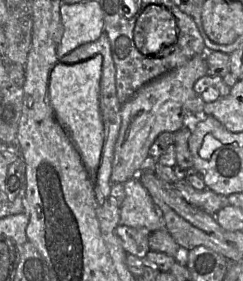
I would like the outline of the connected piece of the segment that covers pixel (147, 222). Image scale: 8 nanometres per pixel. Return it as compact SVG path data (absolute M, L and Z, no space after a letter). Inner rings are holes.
M133 177L124 184L125 198L120 208L120 224L145 228L149 232L165 228L161 210L154 204L146 188Z

